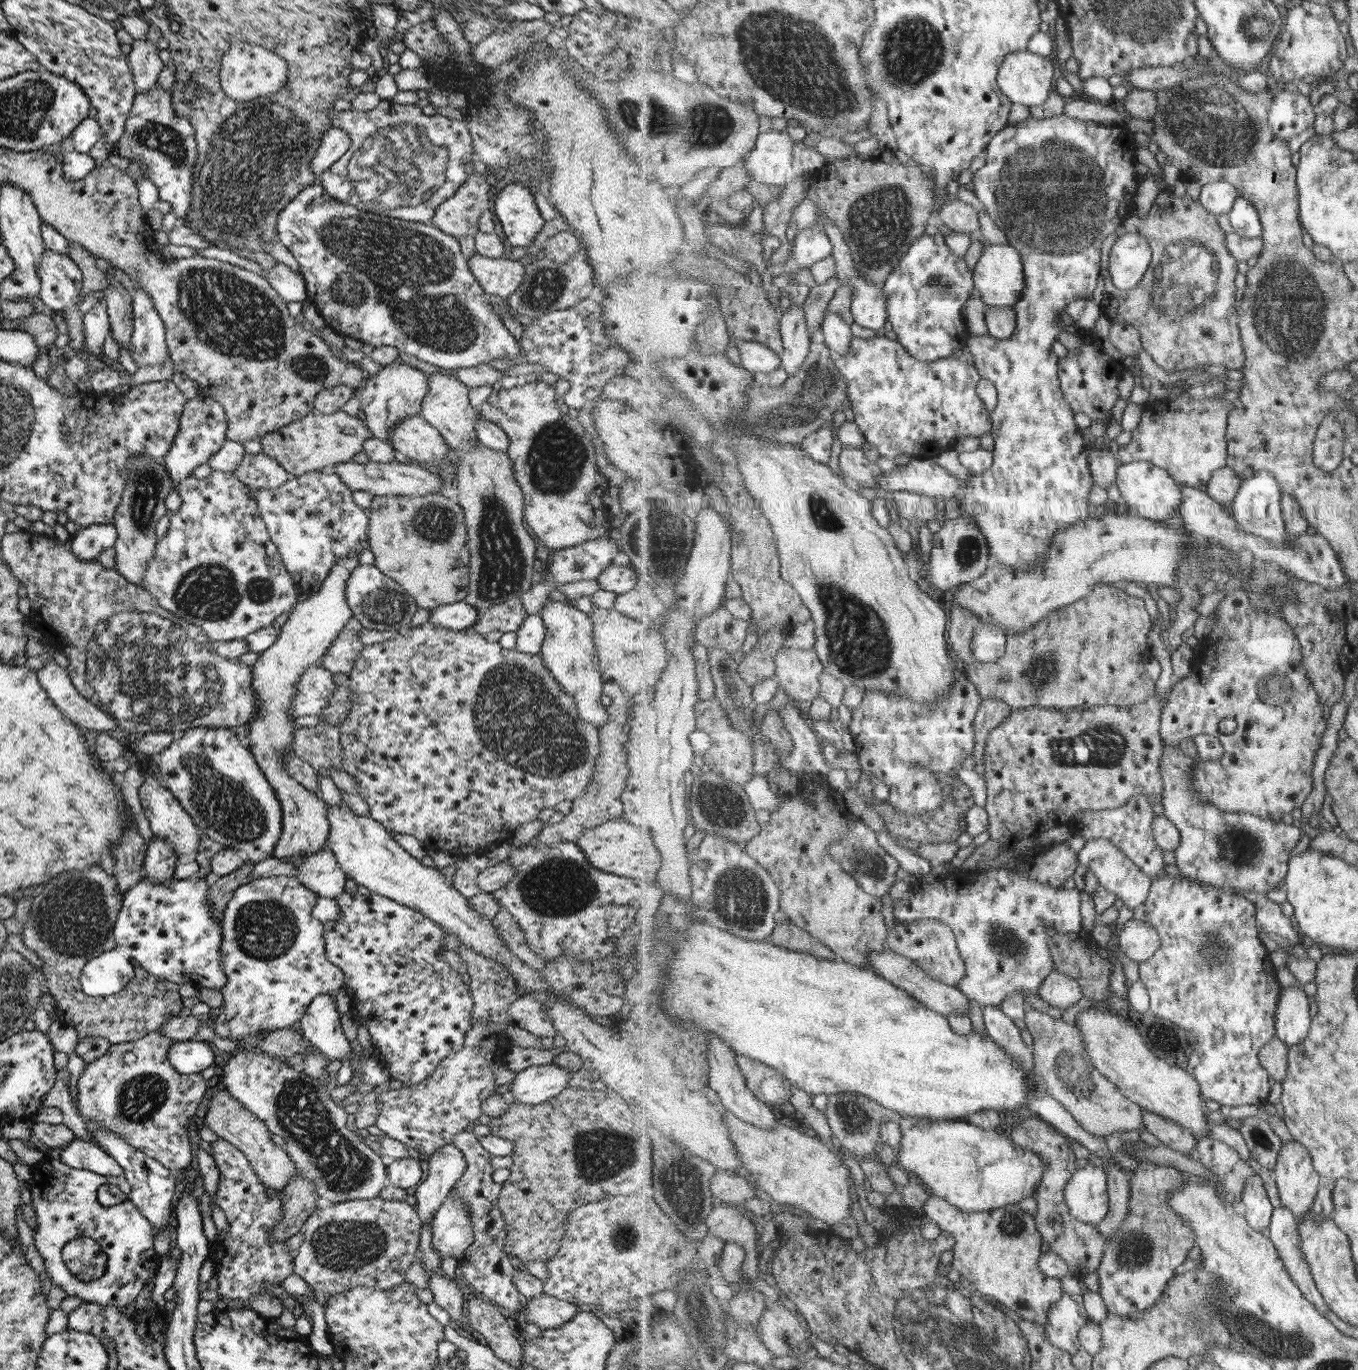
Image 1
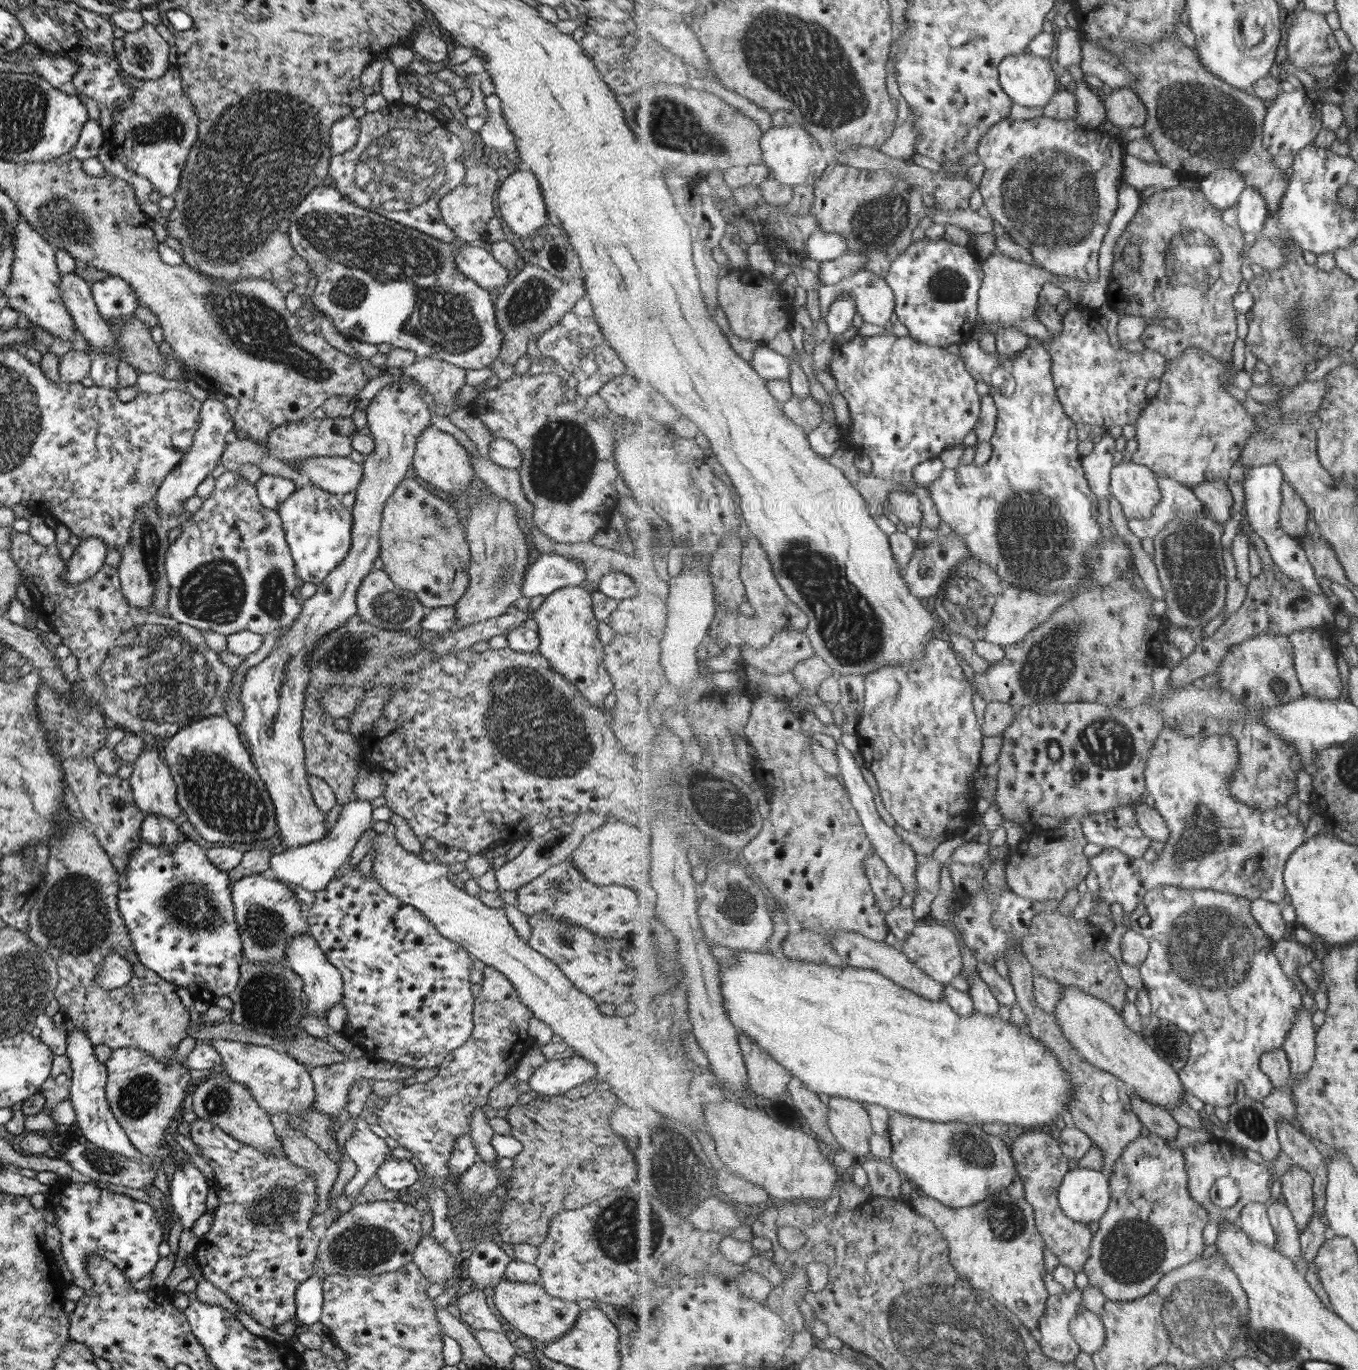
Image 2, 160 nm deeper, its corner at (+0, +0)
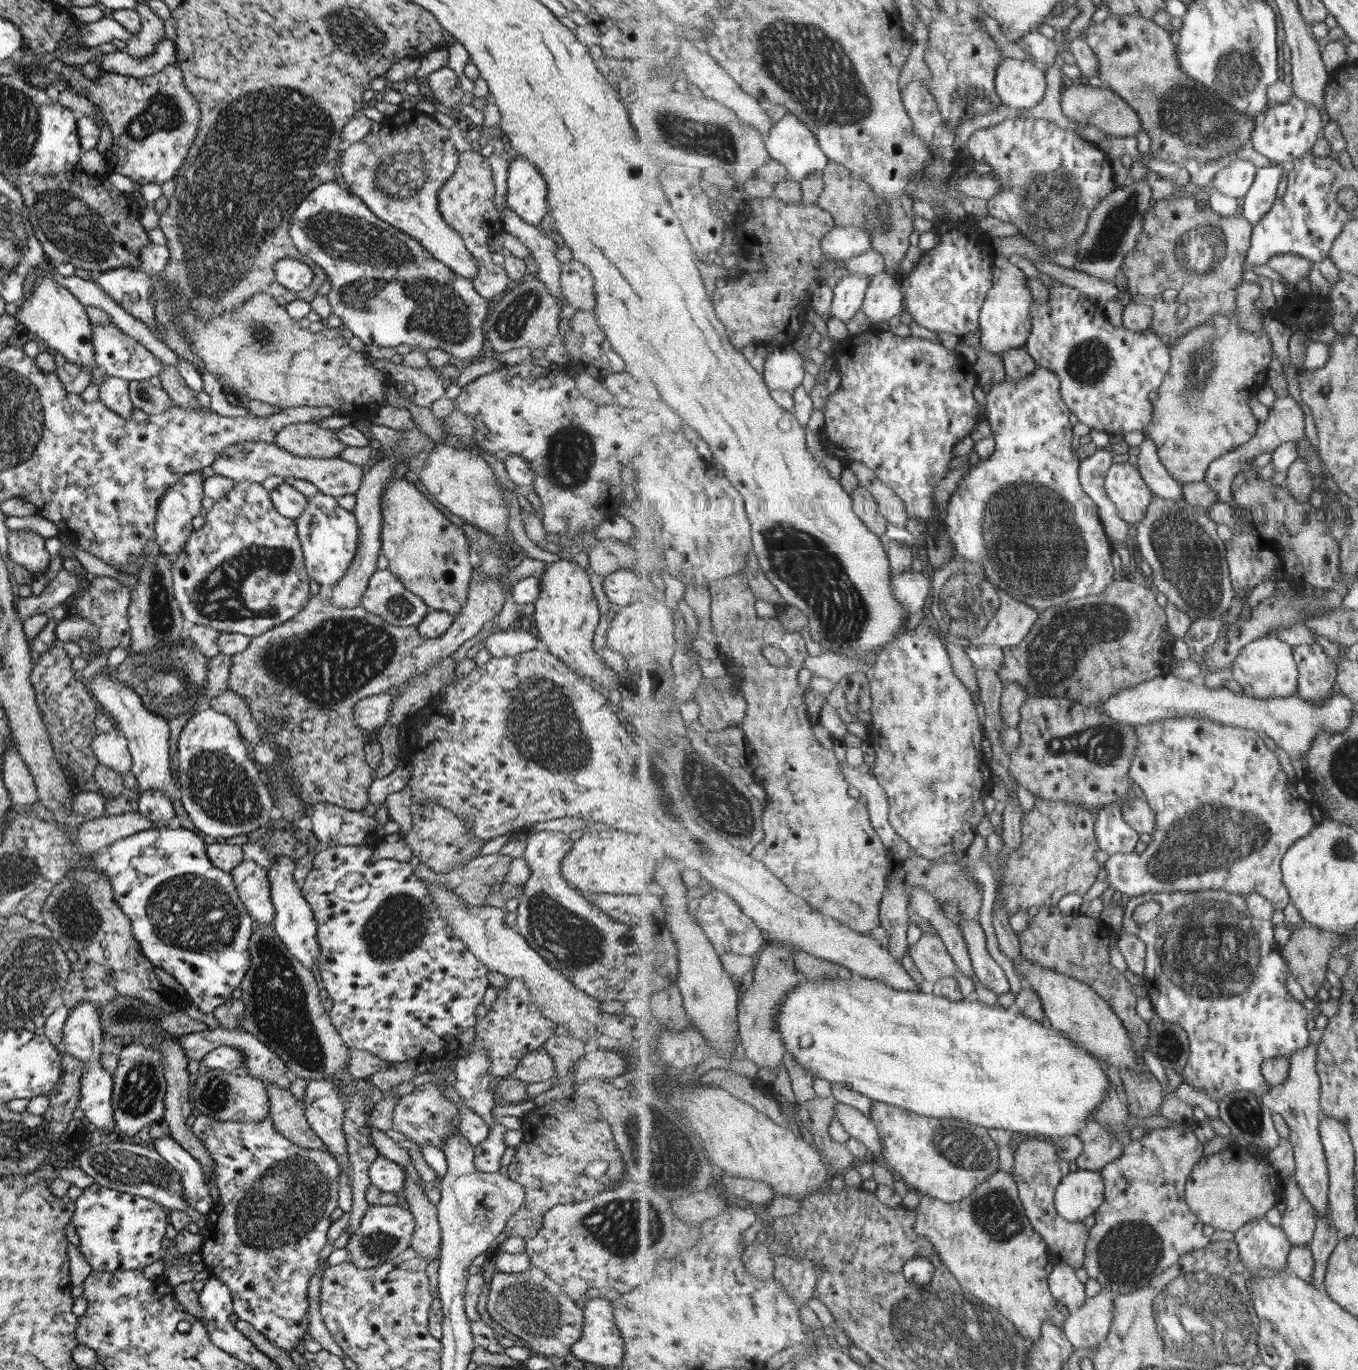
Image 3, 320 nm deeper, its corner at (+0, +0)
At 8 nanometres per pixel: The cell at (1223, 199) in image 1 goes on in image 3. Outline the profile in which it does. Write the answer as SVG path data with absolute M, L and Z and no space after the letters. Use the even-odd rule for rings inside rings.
M1235 160L1215 174L1213 187L1225 195L1243 198L1254 185L1258 169L1249 160Z

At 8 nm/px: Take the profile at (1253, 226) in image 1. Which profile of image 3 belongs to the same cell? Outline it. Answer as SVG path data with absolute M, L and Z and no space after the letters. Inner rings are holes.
M1273 165L1258 170L1254 185L1249 189L1242 206L1242 214L1254 226L1263 221L1277 199L1277 188L1283 180L1283 168Z

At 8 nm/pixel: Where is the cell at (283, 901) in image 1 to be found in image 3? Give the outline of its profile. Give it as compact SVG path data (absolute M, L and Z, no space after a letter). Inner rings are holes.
M242 860L230 870L239 900L254 920L253 927L273 922L274 908L266 870L251 860Z

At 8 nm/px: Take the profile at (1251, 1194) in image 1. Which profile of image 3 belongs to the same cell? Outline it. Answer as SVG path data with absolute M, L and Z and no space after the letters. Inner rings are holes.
M1266 1219L1252 1220L1235 1233L1238 1249L1242 1250L1244 1265L1253 1270L1283 1270L1293 1248L1287 1233Z

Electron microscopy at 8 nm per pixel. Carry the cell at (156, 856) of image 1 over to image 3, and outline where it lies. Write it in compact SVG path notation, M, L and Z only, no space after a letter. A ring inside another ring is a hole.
M149 789L138 792L137 811L143 818L152 822L151 829L160 829L167 826L174 826L174 813L172 802L169 797L163 794L163 791Z

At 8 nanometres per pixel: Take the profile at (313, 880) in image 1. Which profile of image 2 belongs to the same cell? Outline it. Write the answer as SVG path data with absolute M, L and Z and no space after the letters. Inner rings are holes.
M350 800L342 806L338 819L329 833L317 841L272 855L266 874L281 882L297 884L309 892L322 889L331 880L332 874L335 874L335 871L349 858L355 842L362 833L370 828L372 808L368 800Z

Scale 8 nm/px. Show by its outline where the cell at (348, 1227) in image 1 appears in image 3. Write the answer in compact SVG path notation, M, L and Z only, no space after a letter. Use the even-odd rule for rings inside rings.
M395 1204L369 1205L369 1210L360 1218L359 1226L351 1232L344 1246L348 1252L345 1261L351 1261L360 1269L379 1266L383 1262L392 1261L410 1246L410 1238L414 1229L414 1218L411 1212Z

